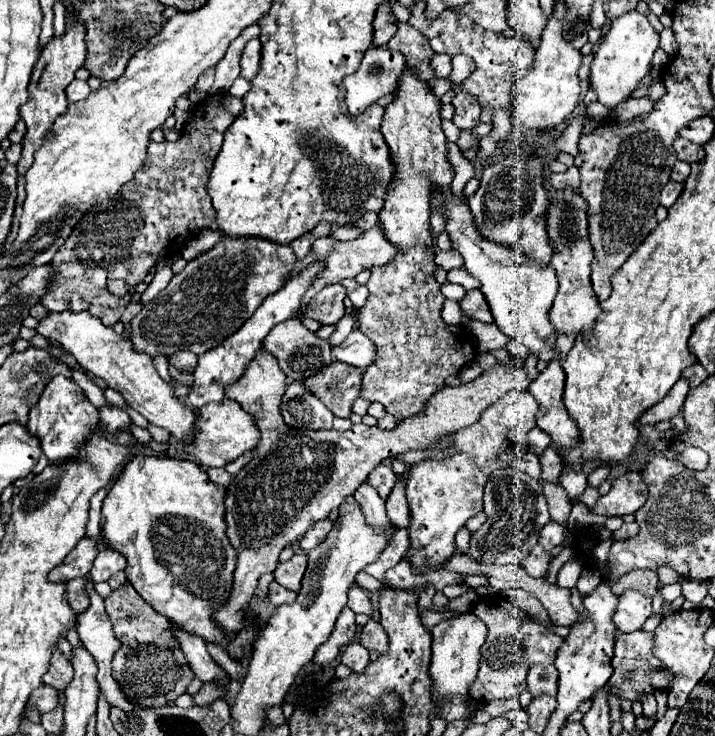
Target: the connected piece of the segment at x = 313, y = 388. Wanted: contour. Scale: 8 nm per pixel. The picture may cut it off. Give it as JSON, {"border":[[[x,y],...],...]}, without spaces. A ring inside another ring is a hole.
{"border":[[[332,362],[328,368],[306,378],[304,384],[334,416],[348,418],[352,414],[352,402],[360,396],[362,372],[344,362]]]}

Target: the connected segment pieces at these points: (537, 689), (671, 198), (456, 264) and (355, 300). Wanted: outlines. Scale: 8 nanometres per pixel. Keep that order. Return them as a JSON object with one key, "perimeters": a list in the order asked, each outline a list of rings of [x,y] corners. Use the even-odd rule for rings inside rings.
{"perimeters":[[[[554,664],[532,666],[528,672],[528,690],[532,696],[540,696],[540,694],[556,696],[556,688],[558,688],[556,680],[558,680],[558,672]]],[[[670,180],[670,182],[664,186],[662,194],[660,194],[660,204],[666,206],[666,208],[670,208],[670,206],[678,200],[678,196],[680,196],[682,190],[684,190],[684,182],[674,182],[674,180]]],[[[448,250],[448,252],[438,252],[436,254],[436,264],[442,266],[446,272],[452,268],[462,268],[462,256],[456,250]]],[[[359,285],[358,288],[355,291],[352,291],[351,293],[347,294],[350,300],[352,300],[352,303],[356,308],[361,308],[367,298],[368,298],[368,290],[365,285]]]]}

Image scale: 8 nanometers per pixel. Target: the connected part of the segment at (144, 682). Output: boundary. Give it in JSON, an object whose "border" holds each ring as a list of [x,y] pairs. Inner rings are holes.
{"border":[[[130,582],[112,590],[106,598],[106,612],[114,624],[114,634],[120,640],[120,648],[112,658],[112,676],[122,692],[132,700],[134,708],[172,706],[178,696],[186,694],[188,684],[194,680],[194,672],[172,632],[172,624],[158,612],[152,612]]]}

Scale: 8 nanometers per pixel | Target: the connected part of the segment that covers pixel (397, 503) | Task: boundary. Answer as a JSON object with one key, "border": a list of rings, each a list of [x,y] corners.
{"border":[[[409,464],[406,465],[404,480],[397,482],[392,490],[392,494],[386,498],[386,512],[388,518],[392,520],[392,524],[396,524],[398,528],[406,528],[408,526],[408,502],[406,502],[406,483],[410,472]]]}

